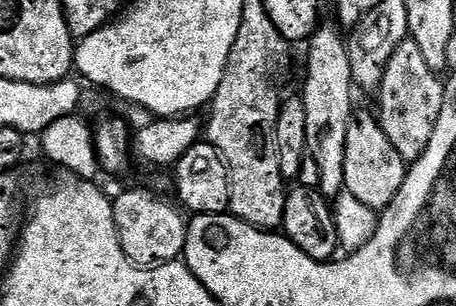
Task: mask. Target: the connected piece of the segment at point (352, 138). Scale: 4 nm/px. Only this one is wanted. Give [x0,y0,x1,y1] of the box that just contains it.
[343,110,407,213]

